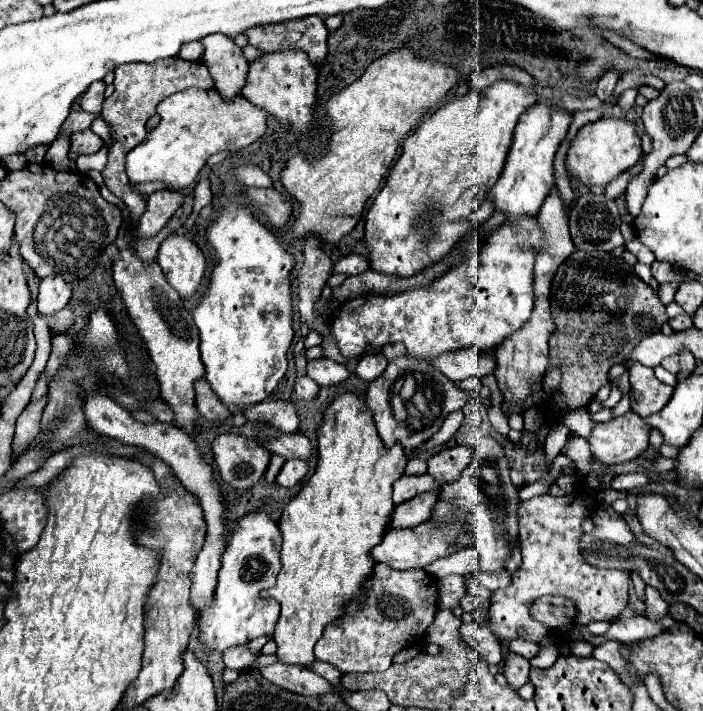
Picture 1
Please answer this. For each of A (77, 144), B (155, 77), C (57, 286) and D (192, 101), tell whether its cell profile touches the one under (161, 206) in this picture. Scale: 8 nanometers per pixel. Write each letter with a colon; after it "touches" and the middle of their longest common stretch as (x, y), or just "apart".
A: apart
B: touches (143, 210)
C: apart
D: touches (175, 190)

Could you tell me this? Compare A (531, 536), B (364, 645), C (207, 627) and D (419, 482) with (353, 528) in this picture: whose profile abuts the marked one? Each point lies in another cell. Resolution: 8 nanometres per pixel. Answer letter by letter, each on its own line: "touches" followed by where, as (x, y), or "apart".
A: apart
B: touches (346, 612)
C: touches (275, 581)
D: touches (392, 488)

